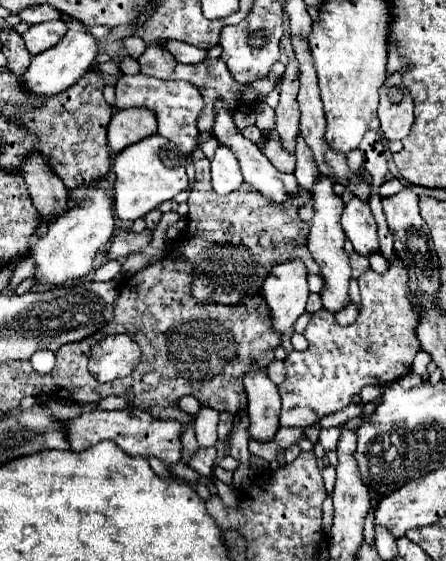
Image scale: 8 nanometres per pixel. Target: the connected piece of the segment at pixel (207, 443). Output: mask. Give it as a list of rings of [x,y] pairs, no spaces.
[[[202,408],[196,416],[195,436],[199,448],[214,446],[218,440],[217,426],[220,412],[212,408]]]

